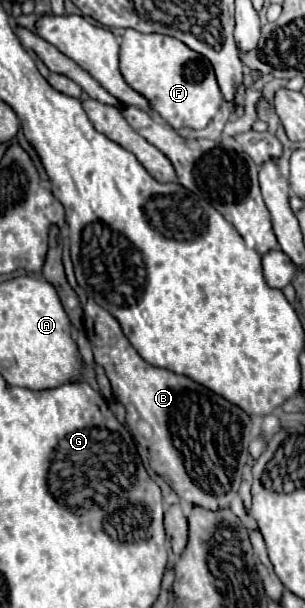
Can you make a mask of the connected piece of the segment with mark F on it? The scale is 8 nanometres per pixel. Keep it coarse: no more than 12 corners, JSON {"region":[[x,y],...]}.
{"region":[[125,29],[121,73],[173,129],[223,103],[211,63]]}

